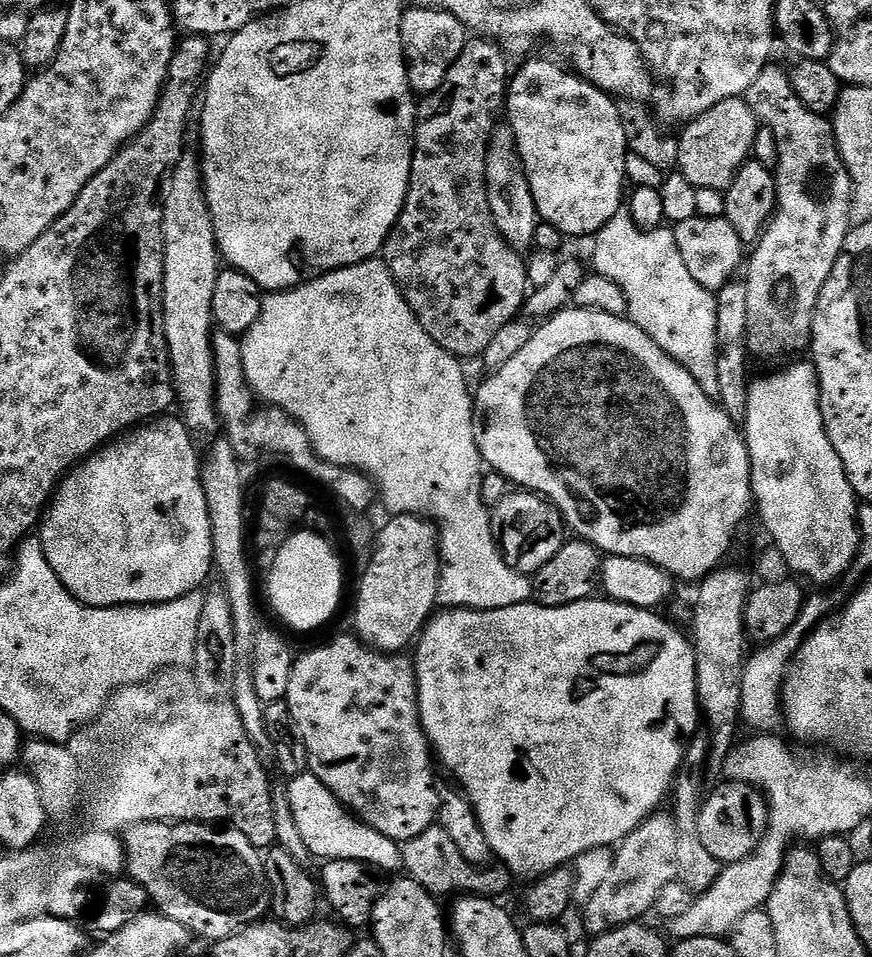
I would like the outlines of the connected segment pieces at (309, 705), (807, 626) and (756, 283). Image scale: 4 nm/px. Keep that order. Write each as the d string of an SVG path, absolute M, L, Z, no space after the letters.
M355 635L340 636L321 648L312 648L309 652L299 653L290 674L290 690L286 697L290 706L290 714L298 725L298 734L302 734L302 742L306 742L306 754L308 755L308 771L312 772L326 785L340 800L348 812L355 814L360 820L368 824L379 834L384 834L397 842L403 842L410 838L418 838L422 830L433 827L440 815L440 793L436 788L436 776L432 773L434 765L434 753L428 743L428 735L424 733L424 727L420 721L420 703L418 702L418 686L416 685L416 666L411 659L407 660L404 654L389 654L377 652L369 648L363 640Z
M812 593L805 599L799 618L786 634L782 634L772 644L761 645L753 655L745 659L742 678L742 702L740 706L741 721L754 728L756 732L768 732L780 719L782 714L782 689L786 675L784 670L791 665L795 655L800 651L805 638L816 628L816 625L827 617L830 608L828 599Z
M769 62L762 74L758 74L754 86L750 86L746 99L757 121L773 132L777 143L776 212L769 220L768 227L760 233L760 240L746 260L748 350L755 359L757 356L760 360L780 360L783 356L796 358L799 352L809 351L812 323L822 286L826 286L853 227L852 179L840 157L831 119L814 114L814 110L806 110L806 106L802 106L802 98L794 94L787 67L779 68L776 62Z

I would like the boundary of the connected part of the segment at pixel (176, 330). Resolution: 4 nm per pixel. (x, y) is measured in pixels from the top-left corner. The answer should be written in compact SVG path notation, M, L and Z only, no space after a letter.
M192 150L185 151L184 157L174 166L172 173L160 186L162 206L162 234L164 235L164 333L168 343L168 357L172 363L172 382L176 386L179 415L189 432L199 434L217 427L216 387L214 386L214 354L212 353L212 303L214 282L222 271L220 247L216 245L216 231L210 214L210 206L204 193L204 170L202 160Z

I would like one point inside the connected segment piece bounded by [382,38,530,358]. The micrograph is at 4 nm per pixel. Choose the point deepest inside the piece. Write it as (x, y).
(464, 282)

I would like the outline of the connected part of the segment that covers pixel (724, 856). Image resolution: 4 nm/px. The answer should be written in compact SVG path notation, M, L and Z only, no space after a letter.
M721 783L716 793L703 801L698 818L698 834L707 850L725 865L744 859L755 851L768 828L768 803L758 788L749 784Z

